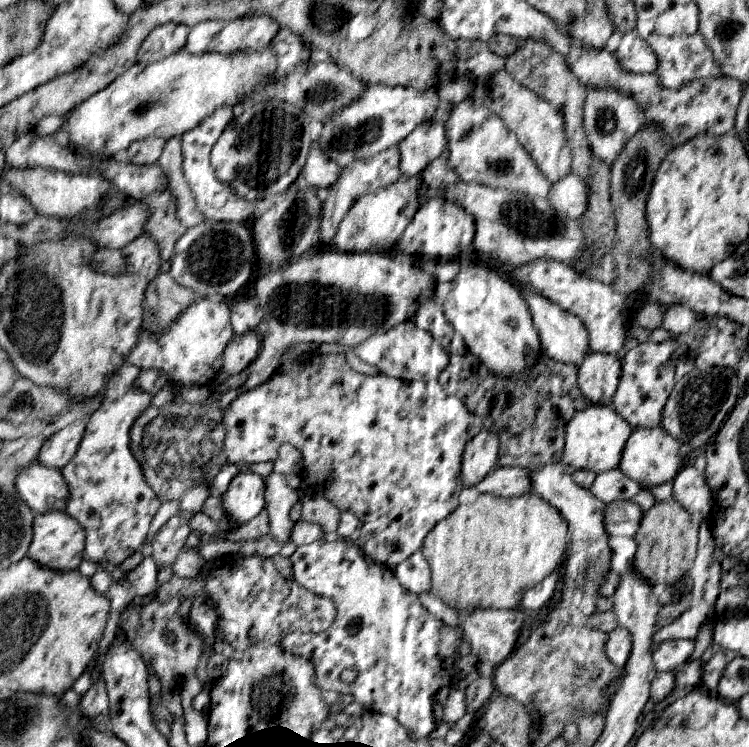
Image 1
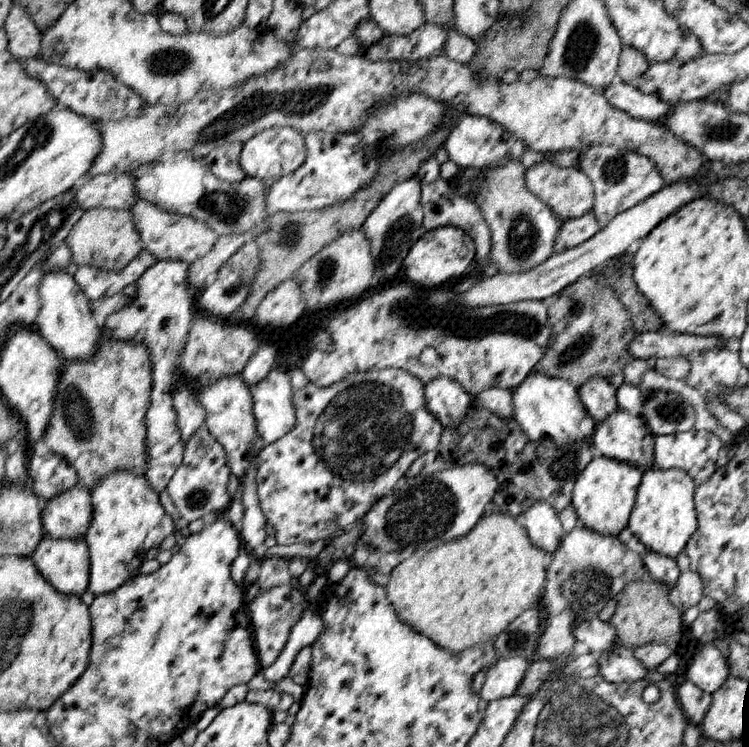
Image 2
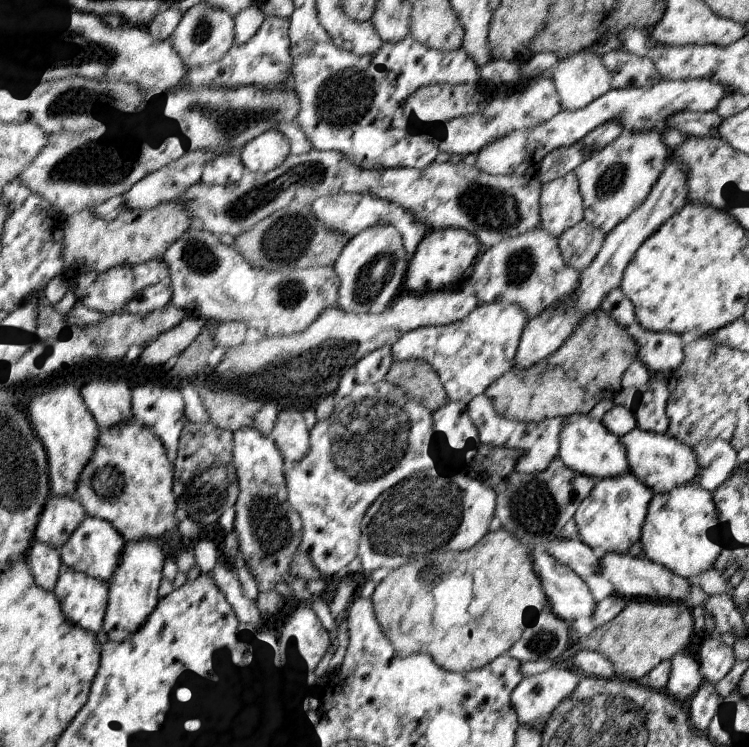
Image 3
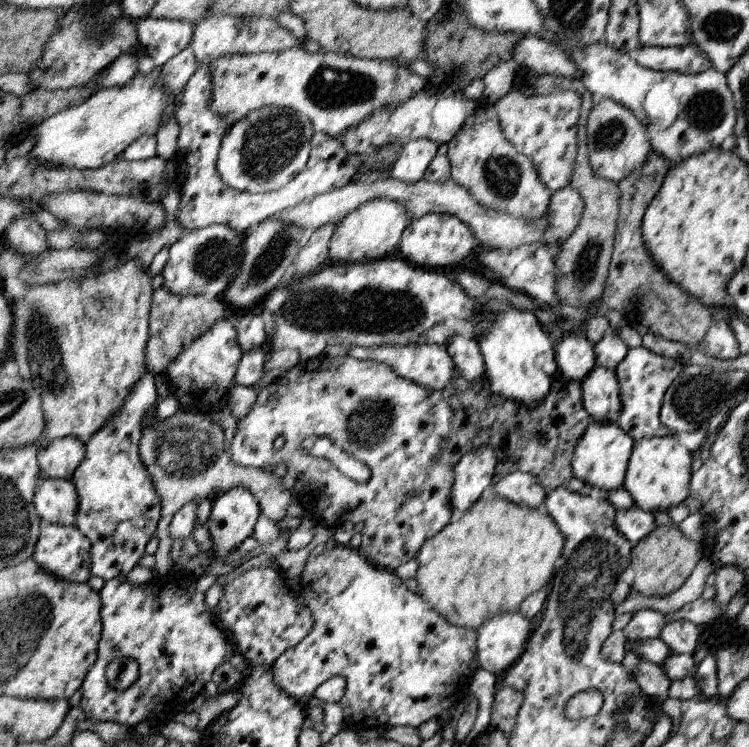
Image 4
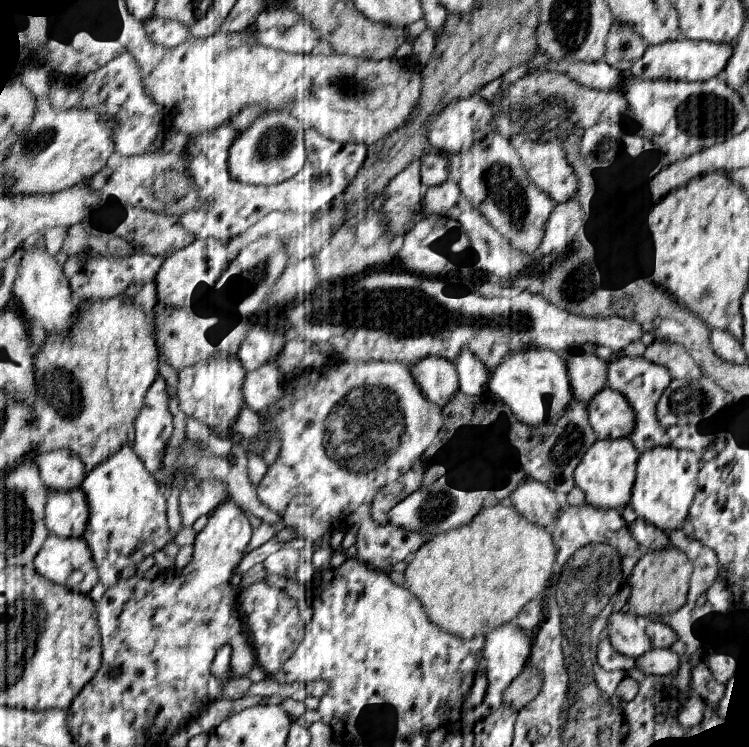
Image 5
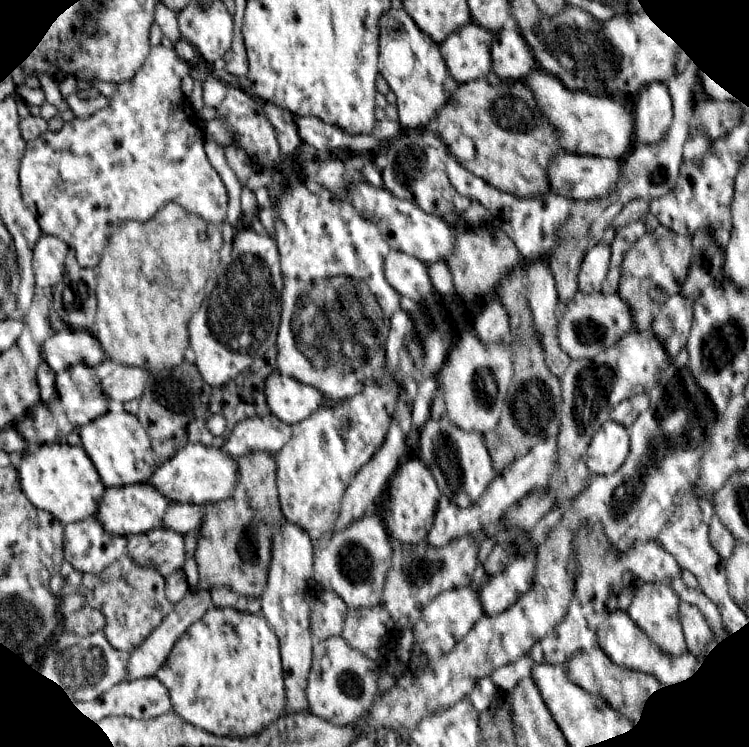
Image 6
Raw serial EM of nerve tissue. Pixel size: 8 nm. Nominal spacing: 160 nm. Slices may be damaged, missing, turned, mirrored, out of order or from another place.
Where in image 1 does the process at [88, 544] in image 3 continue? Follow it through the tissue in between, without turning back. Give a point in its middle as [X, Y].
[46, 490]

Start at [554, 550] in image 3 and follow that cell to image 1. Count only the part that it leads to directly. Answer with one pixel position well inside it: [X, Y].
[511, 482]

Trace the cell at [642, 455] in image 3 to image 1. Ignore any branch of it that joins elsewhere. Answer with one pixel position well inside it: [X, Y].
[600, 375]

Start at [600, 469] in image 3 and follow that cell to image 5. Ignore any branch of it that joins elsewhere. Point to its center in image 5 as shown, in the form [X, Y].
[536, 383]

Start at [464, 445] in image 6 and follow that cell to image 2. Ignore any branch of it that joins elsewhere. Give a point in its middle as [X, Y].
[394, 227]

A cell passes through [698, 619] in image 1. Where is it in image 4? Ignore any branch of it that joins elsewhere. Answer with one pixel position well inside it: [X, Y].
[681, 637]

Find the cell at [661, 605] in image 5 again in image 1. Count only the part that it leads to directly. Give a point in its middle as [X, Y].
[667, 542]

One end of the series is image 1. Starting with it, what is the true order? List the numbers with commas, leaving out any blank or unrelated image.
1, 4, 5, 2, 6, 3

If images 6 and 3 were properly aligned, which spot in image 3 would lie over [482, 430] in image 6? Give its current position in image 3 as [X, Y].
[338, 258]

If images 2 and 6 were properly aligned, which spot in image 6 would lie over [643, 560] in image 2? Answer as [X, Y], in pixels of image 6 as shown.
[55, 441]

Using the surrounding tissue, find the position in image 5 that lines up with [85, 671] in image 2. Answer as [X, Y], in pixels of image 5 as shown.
[95, 681]

